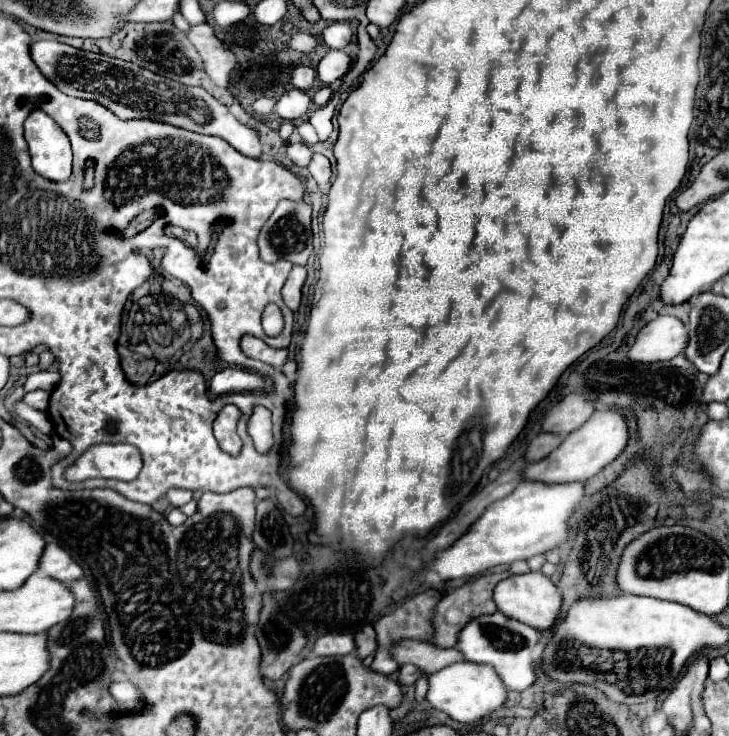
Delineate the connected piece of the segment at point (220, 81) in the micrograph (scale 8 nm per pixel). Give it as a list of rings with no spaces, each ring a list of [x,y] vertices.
[[[207,23],[190,27],[188,39],[196,47],[196,51],[200,53],[200,57],[204,61],[206,75],[218,87],[226,87],[228,85],[228,73],[236,65],[234,53],[230,49],[226,49],[220,39],[214,37],[214,31]]]

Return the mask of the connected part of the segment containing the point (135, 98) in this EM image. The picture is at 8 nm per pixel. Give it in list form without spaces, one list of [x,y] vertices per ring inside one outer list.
[[[36,41],[30,45],[30,57],[36,63],[36,67],[40,69],[40,73],[54,83],[60,91],[64,91],[70,97],[82,97],[82,99],[92,99],[104,107],[108,107],[110,111],[114,111],[120,119],[154,119],[154,121],[164,121],[170,123],[174,127],[182,127],[200,135],[214,135],[220,137],[224,141],[228,141],[234,149],[238,149],[242,155],[248,157],[260,157],[262,153],[262,145],[258,139],[258,133],[246,125],[242,125],[230,111],[226,105],[222,105],[218,99],[214,99],[210,93],[206,93],[202,87],[186,87],[182,83],[172,83],[172,79],[156,75],[148,69],[136,67],[134,63],[128,61],[120,61],[120,59],[112,59],[108,55],[100,55],[100,53],[88,53],[76,47],[70,47],[66,43],[60,41]]]

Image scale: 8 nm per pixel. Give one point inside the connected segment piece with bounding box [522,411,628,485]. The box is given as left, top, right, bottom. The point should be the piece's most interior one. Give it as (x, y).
(584, 452)

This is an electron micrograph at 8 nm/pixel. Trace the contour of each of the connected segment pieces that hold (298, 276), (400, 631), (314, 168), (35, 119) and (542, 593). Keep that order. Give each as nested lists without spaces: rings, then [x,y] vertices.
[[[292,267],[284,287],[282,287],[282,297],[284,297],[284,303],[288,305],[288,309],[292,311],[298,311],[300,307],[300,289],[306,281],[306,269],[304,267]]]
[[[424,591],[424,593],[418,593],[414,597],[410,597],[408,601],[404,601],[398,609],[394,609],[390,615],[384,615],[382,619],[378,619],[374,623],[374,631],[378,635],[378,651],[376,651],[376,659],[374,663],[370,665],[372,671],[376,673],[382,673],[382,675],[392,675],[394,671],[398,671],[398,663],[390,657],[388,653],[388,647],[400,639],[420,639],[420,641],[428,641],[428,635],[432,633],[432,627],[430,627],[430,619],[432,619],[432,609],[434,605],[438,603],[438,599],[442,597],[440,591]]]
[[[314,153],[310,165],[308,165],[310,175],[318,181],[318,183],[328,183],[332,177],[332,169],[330,169],[330,161],[328,157],[324,157],[322,153]]]
[[[36,109],[26,119],[24,133],[34,171],[52,181],[66,181],[72,173],[72,149],[60,125],[50,115]]]
[[[540,571],[536,573],[524,573],[524,575],[512,575],[504,581],[500,581],[494,589],[494,603],[500,613],[526,623],[534,629],[550,629],[550,625],[556,621],[562,605],[562,597],[556,589],[556,585],[542,575]]]

